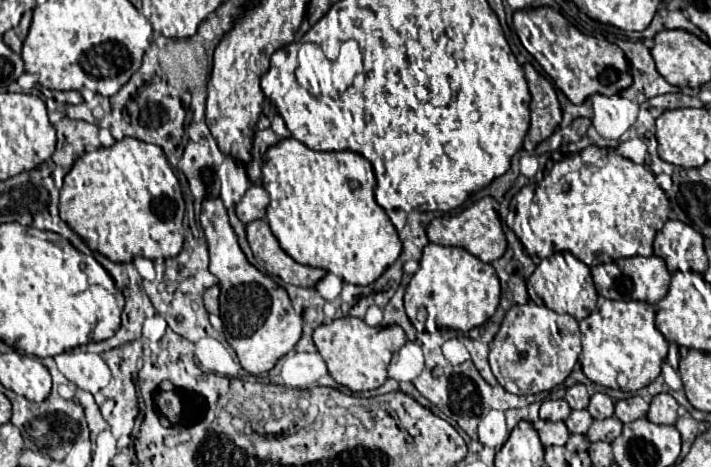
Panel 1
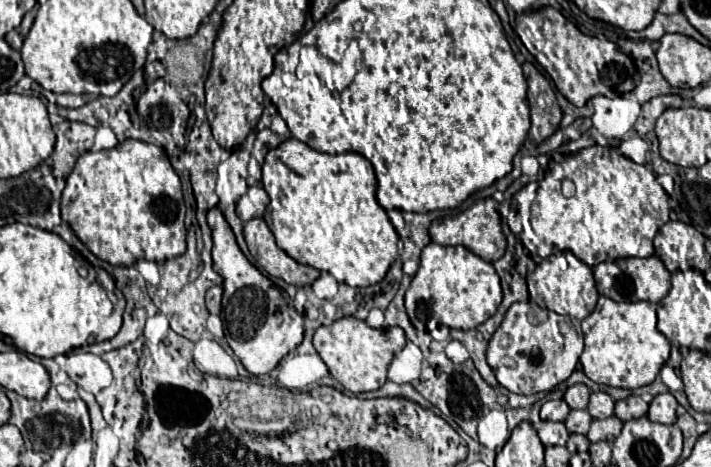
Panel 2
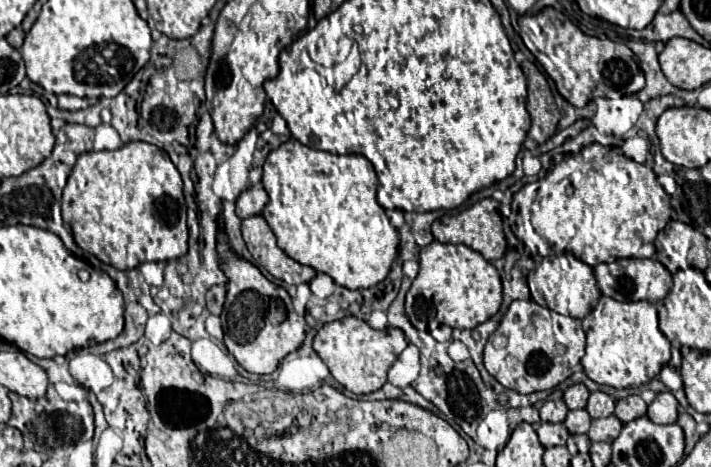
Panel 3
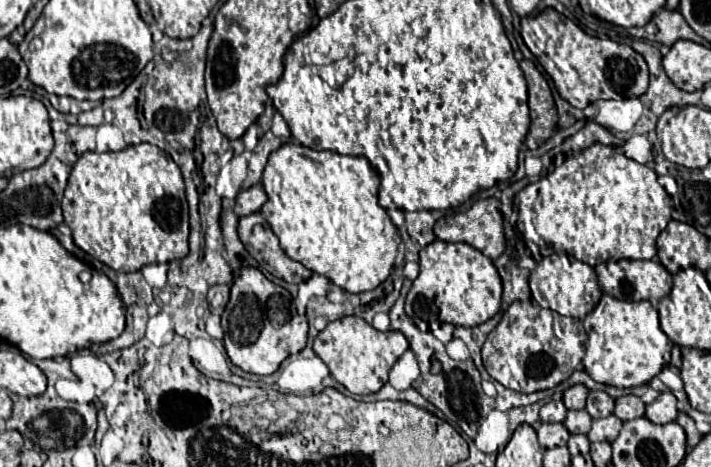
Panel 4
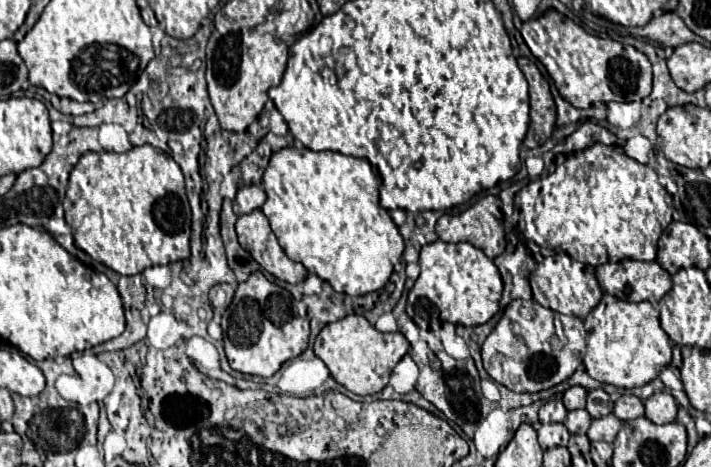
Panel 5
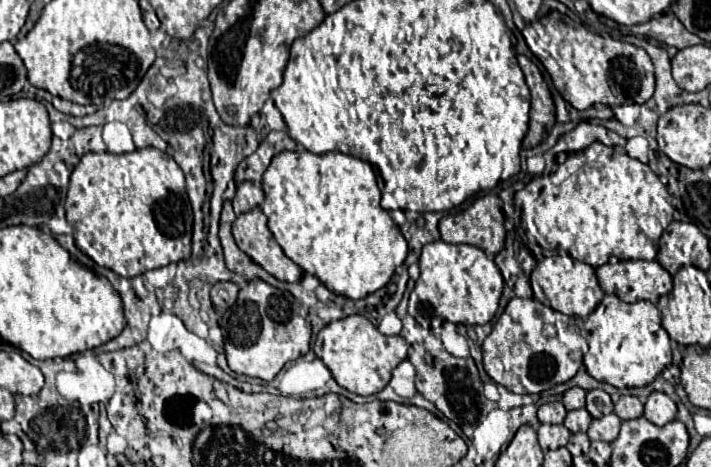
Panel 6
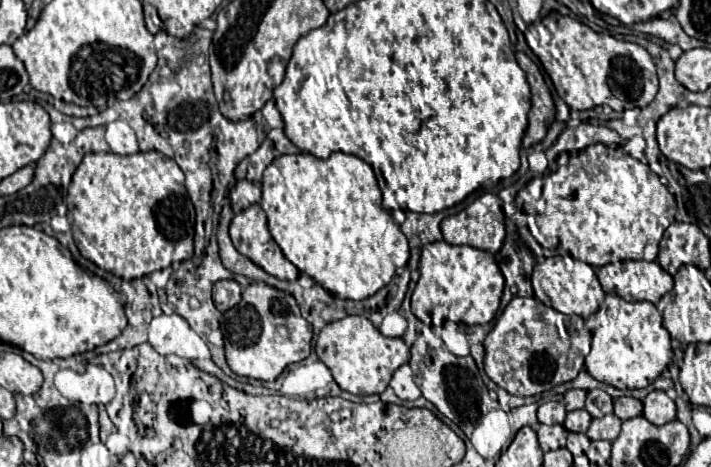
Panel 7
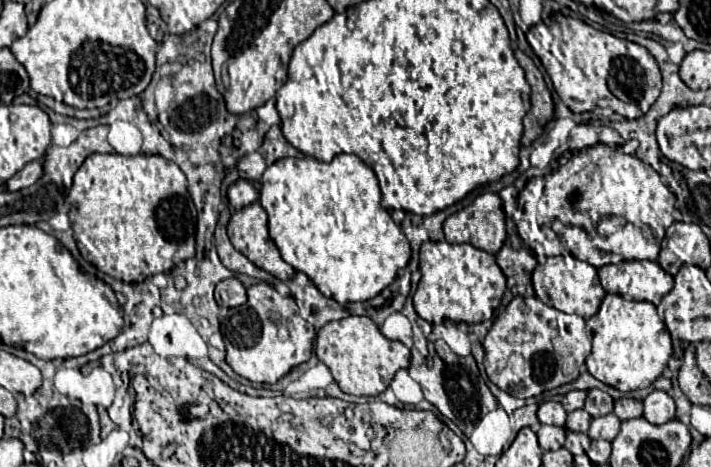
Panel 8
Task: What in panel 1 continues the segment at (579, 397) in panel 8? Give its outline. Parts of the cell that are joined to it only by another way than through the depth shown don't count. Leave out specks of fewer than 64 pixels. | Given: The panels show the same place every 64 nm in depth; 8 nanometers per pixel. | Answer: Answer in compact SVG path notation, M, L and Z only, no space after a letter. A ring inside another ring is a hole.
M574 384L566 390L566 396L564 400L570 404L572 410L584 410L588 406L588 400L590 400L590 394L586 390L584 384Z

